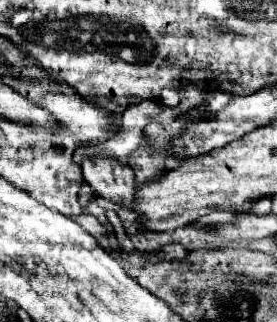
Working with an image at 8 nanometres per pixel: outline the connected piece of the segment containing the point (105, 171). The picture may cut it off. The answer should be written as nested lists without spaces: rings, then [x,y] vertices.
[[[98,157],[98,159],[84,159],[82,161],[84,181],[90,185],[96,197],[102,197],[116,207],[134,209],[134,171],[126,165],[120,165],[112,157]]]

